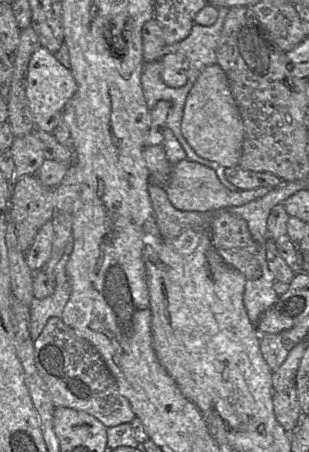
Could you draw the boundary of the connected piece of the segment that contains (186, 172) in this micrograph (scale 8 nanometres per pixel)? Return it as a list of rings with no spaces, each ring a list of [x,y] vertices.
[[[185,159],[173,166],[165,190],[169,201],[177,210],[216,212],[230,207],[238,207],[248,204],[265,196],[272,190],[272,188],[260,187],[245,191],[231,191],[221,183],[213,169]]]

